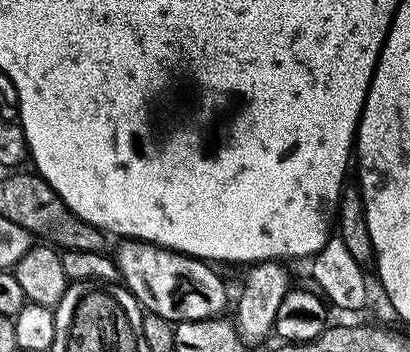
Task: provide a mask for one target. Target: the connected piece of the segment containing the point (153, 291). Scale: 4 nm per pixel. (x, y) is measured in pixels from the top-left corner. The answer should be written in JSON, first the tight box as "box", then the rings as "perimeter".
{"box":[113,240,227,324],"perimeter":[[[122,240],[113,260],[124,286],[150,314],[178,324],[218,318],[227,305],[227,287],[208,262],[141,240]]]}

